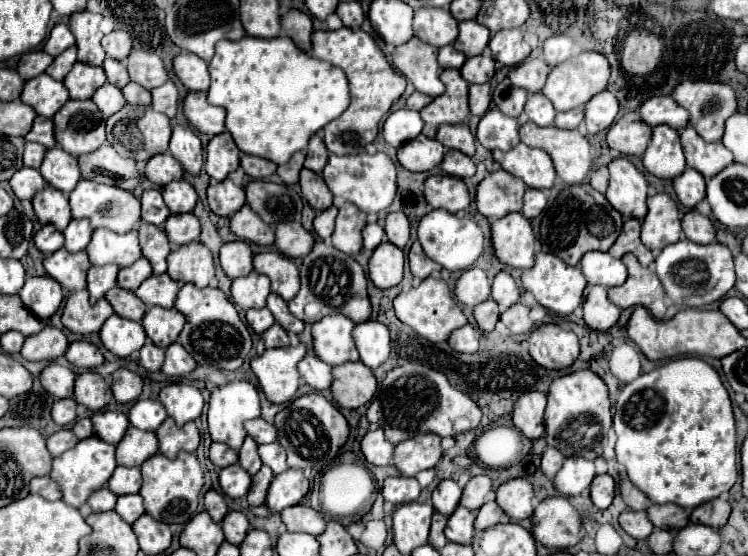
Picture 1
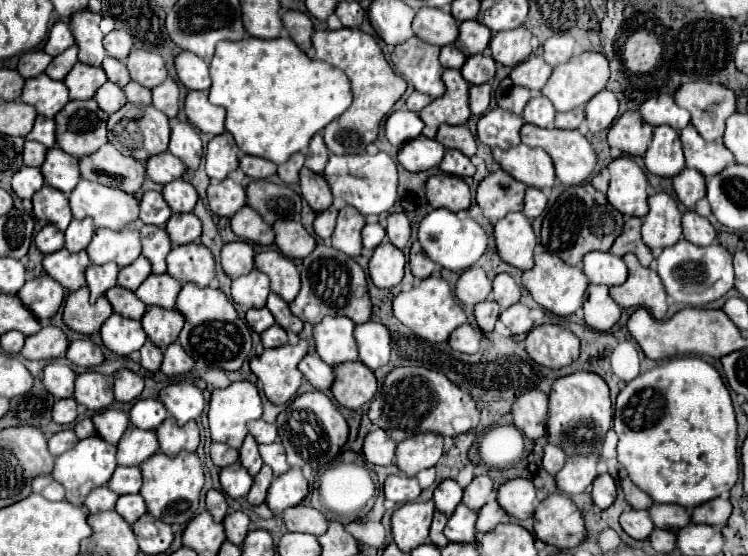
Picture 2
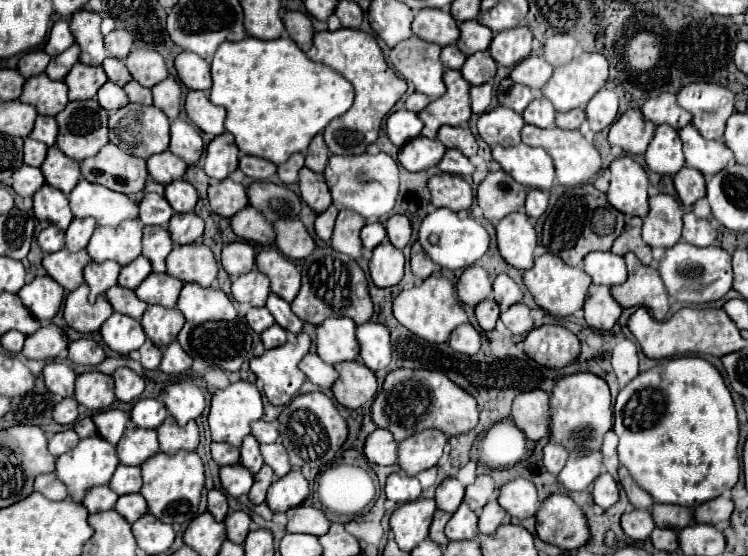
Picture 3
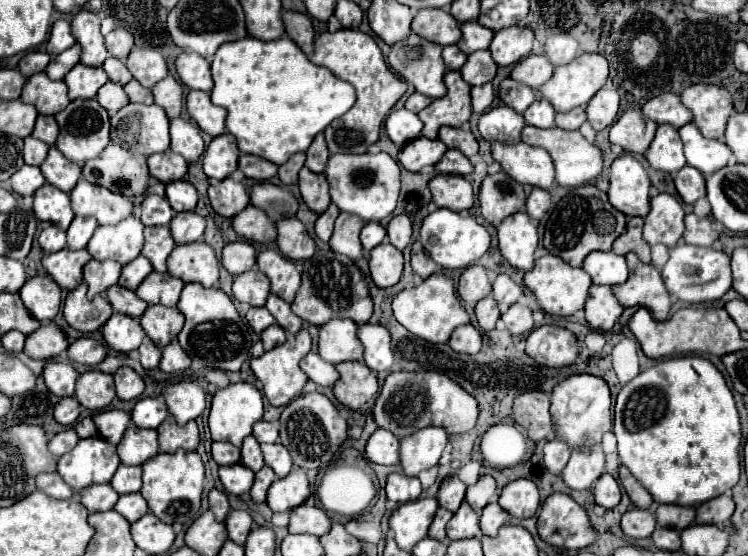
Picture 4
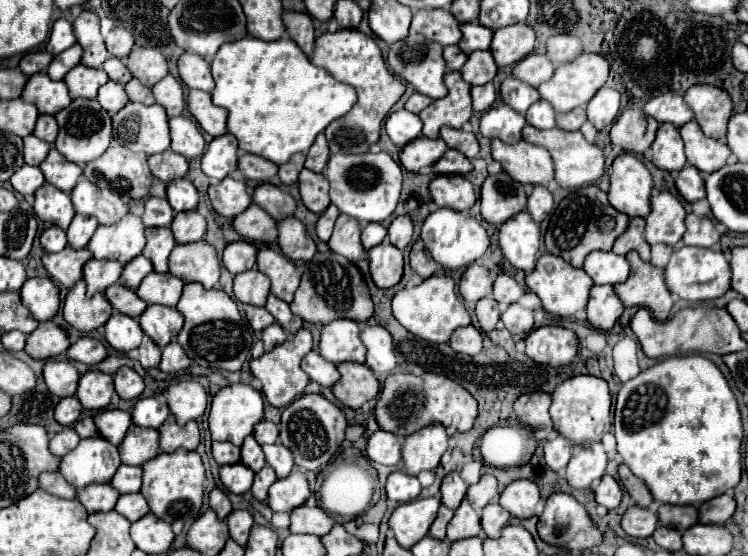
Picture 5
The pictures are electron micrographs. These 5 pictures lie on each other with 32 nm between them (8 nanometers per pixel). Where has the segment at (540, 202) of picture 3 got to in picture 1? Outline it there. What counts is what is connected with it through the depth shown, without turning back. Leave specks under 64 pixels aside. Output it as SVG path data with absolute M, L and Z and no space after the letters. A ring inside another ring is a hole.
M526 188L526 194L524 194L524 208L522 208L522 214L526 218L536 218L544 208L546 208L546 194L542 190L536 190L536 188Z

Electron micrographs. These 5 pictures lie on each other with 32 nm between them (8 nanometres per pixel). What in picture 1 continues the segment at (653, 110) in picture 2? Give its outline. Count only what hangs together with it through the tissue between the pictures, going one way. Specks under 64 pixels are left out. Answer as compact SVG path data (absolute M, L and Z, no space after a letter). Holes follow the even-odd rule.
M654 96L650 100L646 100L640 106L640 116L648 126L660 126L660 124L668 124L676 130L682 130L688 126L688 112L684 108L680 108L672 96Z

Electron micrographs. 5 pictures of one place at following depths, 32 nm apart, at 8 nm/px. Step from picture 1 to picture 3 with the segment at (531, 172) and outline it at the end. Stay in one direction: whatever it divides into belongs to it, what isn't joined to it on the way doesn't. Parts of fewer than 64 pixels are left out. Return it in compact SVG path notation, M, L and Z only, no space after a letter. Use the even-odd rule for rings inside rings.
M496 144L492 146L492 158L524 186L548 190L554 184L554 164L544 148L532 148L528 144L504 148Z

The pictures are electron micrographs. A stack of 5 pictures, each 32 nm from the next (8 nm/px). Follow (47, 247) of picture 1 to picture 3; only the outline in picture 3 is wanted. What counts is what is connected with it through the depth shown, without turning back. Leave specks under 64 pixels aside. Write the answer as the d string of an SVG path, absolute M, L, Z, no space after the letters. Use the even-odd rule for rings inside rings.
M52 224L38 234L38 244L46 254L58 252L60 248L64 248L64 242L66 242L66 234Z

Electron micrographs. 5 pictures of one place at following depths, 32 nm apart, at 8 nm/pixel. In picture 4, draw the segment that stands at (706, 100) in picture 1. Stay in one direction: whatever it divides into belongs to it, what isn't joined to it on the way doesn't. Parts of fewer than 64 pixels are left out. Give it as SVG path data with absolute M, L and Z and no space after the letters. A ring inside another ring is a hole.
M692 84L686 88L680 98L686 108L694 114L694 124L706 138L724 140L726 122L732 114L732 96L726 88L714 84Z

